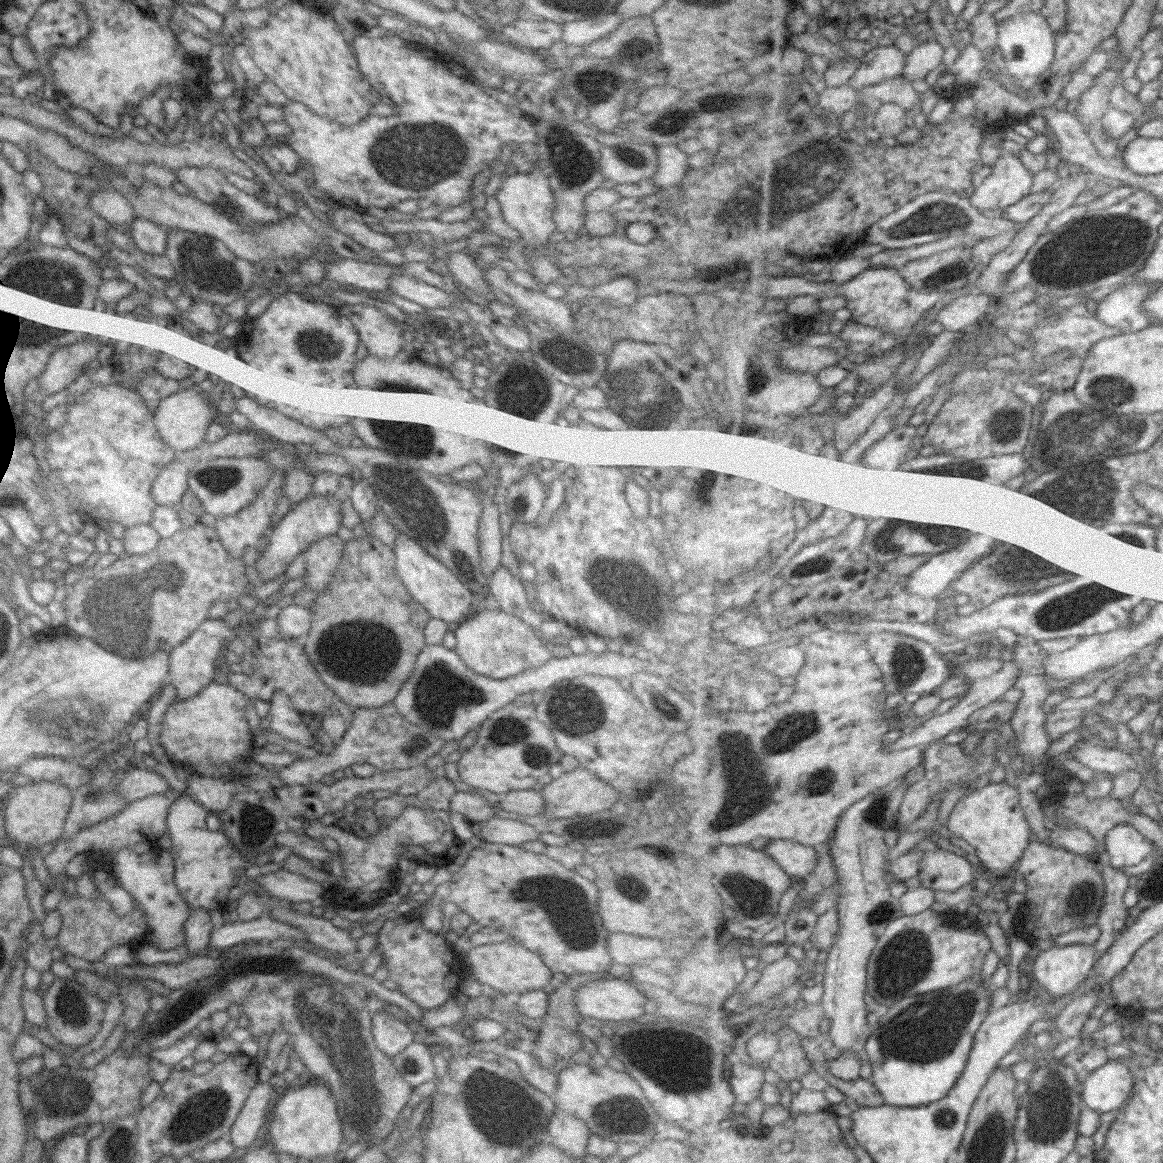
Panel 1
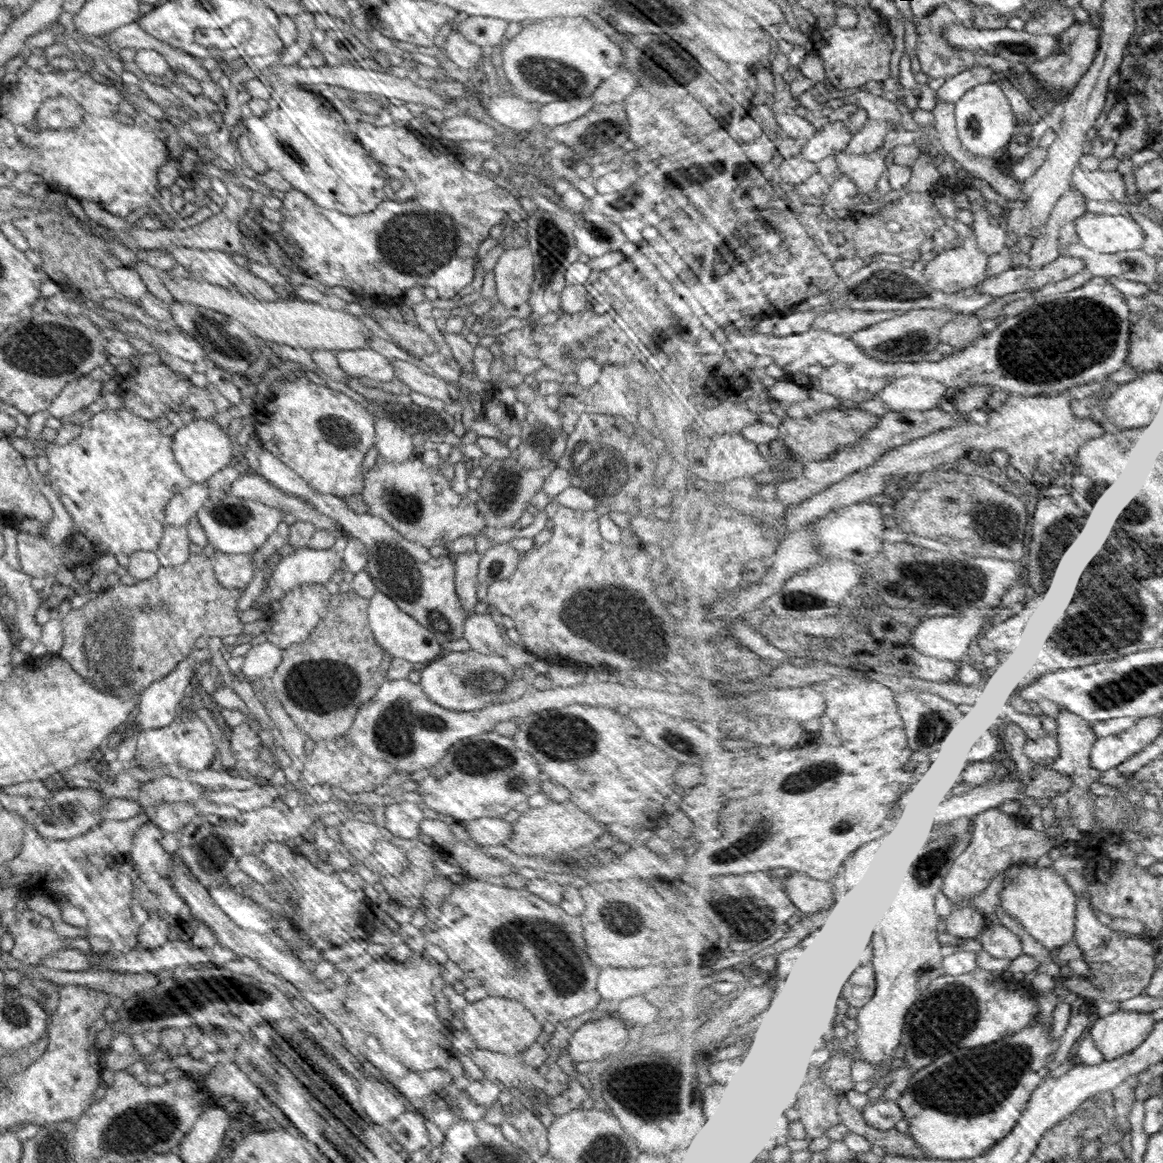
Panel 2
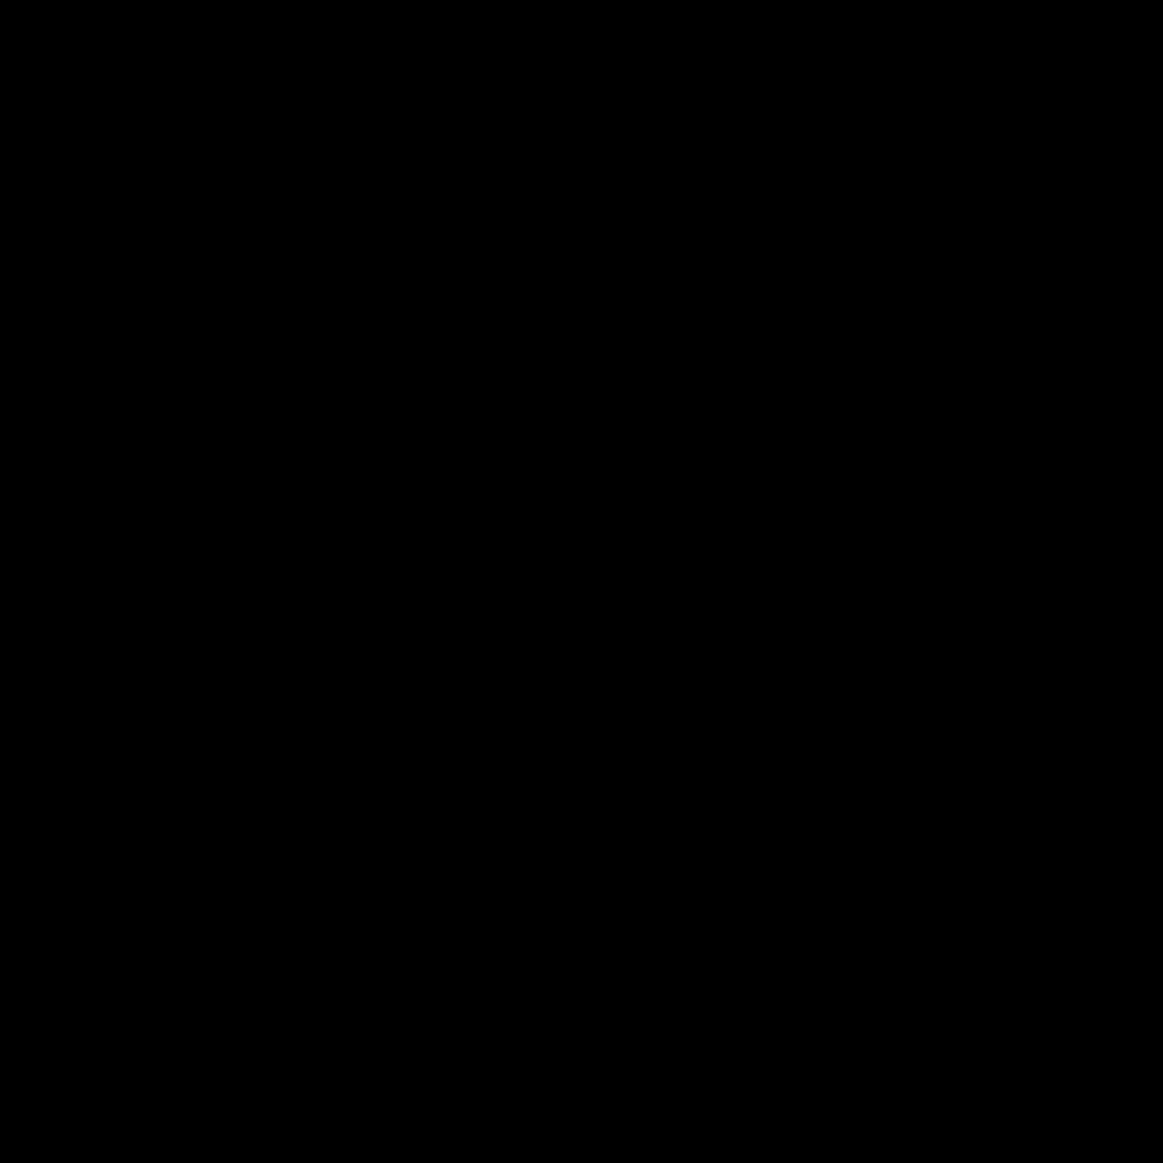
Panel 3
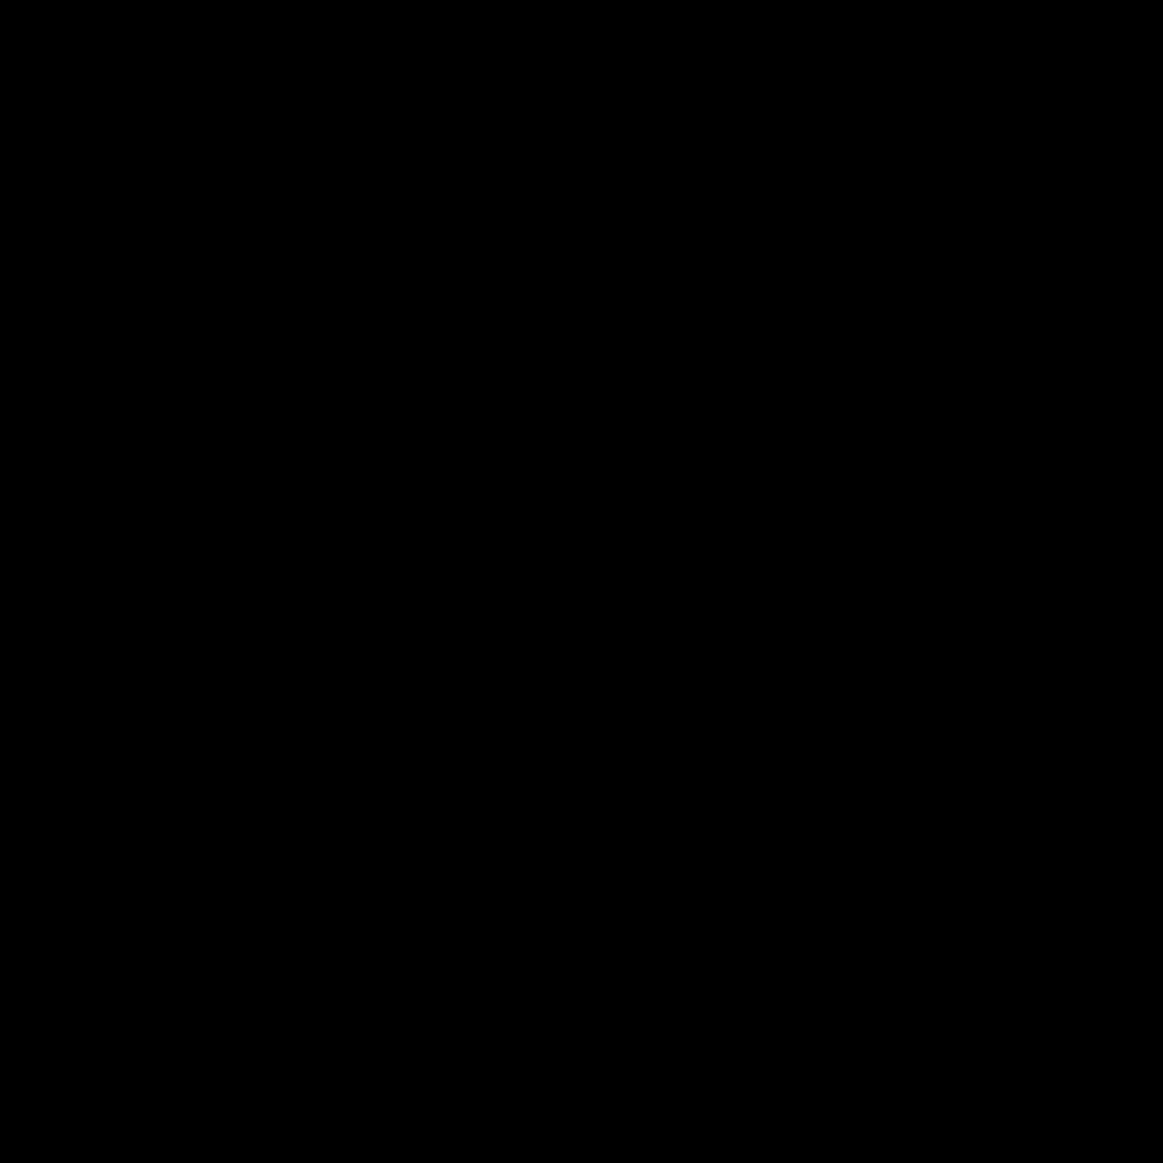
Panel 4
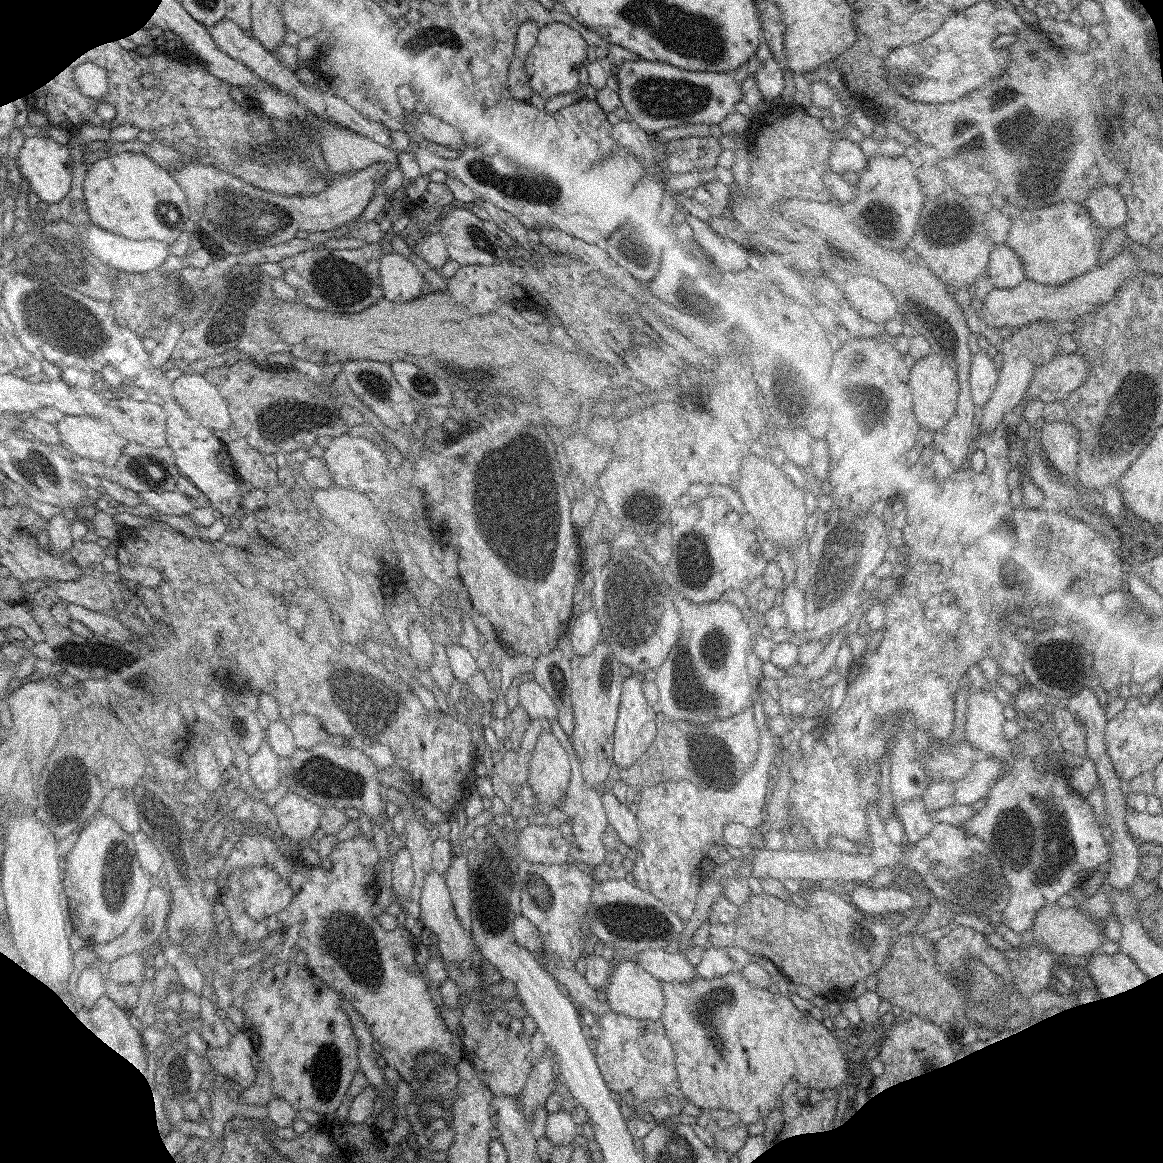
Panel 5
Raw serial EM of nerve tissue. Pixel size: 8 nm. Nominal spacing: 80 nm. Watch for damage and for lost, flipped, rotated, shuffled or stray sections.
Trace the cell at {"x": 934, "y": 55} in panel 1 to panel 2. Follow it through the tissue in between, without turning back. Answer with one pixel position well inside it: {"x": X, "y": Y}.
{"x": 873, "y": 136}

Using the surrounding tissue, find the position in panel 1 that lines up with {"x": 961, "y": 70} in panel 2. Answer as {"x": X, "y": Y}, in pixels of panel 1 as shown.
{"x": 1002, "y": 1}

